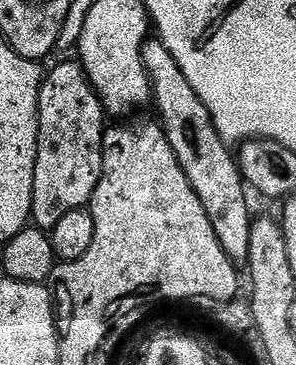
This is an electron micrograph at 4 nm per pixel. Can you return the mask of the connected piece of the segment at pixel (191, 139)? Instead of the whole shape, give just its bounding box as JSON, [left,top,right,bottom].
[142,39,254,263]

